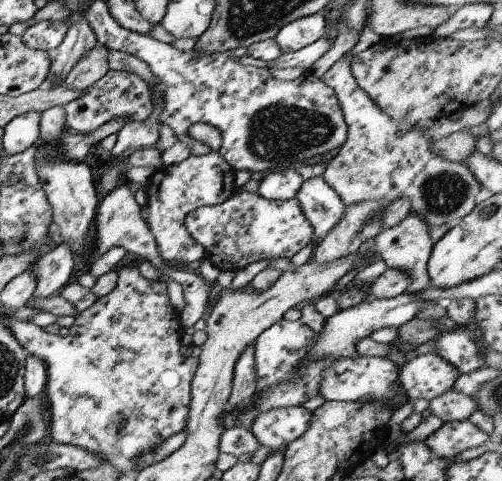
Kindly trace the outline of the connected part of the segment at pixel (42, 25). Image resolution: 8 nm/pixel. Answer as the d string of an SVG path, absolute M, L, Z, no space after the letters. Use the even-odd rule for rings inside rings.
M41 20L24 29L21 41L32 50L53 49L57 47L65 35L67 24Z

